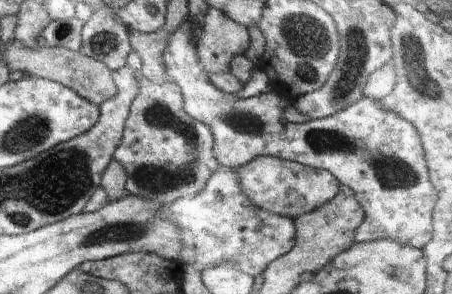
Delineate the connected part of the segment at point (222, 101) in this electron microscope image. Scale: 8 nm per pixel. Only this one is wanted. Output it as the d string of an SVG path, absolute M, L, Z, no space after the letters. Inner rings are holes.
M204 16L189 17L178 29L170 31L166 35L166 49L162 55L162 63L168 74L169 81L178 86L182 94L182 109L186 115L191 115L200 123L204 123L213 137L214 159L224 167L240 167L248 165L250 161L258 157L270 156L286 161L301 163L305 166L329 171L339 183L350 187L354 191L354 197L360 201L364 207L366 219L360 223L354 231L352 245L356 243L366 243L374 239L392 239L398 241L400 245L408 245L414 249L422 249L430 237L432 237L432 227L430 227L430 211L436 201L436 191L428 183L428 173L426 173L426 163L424 163L424 153L420 145L420 137L416 129L406 123L400 115L394 115L390 111L384 111L378 101L372 101L368 97L363 97L360 101L338 110L330 117L308 120L301 124L289 124L281 119L282 98L278 97L276 91L263 92L264 95L252 97L239 97L238 94L228 93L218 89L200 63L197 43L200 37L202 25L192 27L192 21L202 21Z

